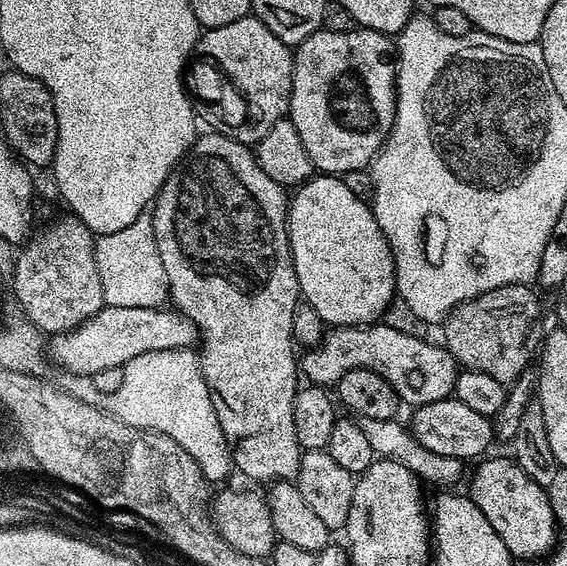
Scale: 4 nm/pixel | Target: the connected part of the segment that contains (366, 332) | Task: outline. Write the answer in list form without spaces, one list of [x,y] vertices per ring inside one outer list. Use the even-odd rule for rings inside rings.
[[[385,324],[335,326],[327,329],[317,346],[301,355],[300,374],[307,383],[330,388],[344,372],[364,368],[384,376],[397,392],[399,403],[406,405],[407,402],[410,408],[432,404],[453,395],[460,367],[445,345],[422,340],[419,335],[396,332],[396,328],[388,328]]]

